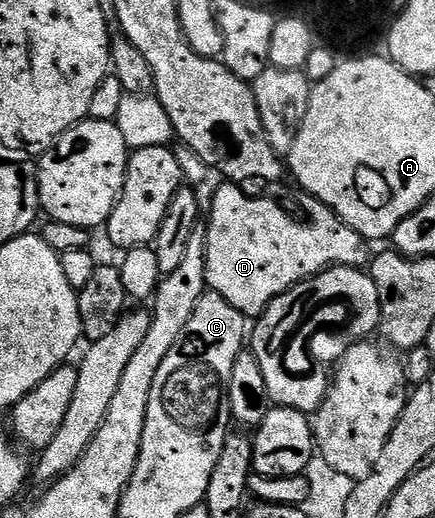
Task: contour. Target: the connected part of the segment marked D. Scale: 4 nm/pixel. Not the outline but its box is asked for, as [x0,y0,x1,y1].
[205,181,368,317]

